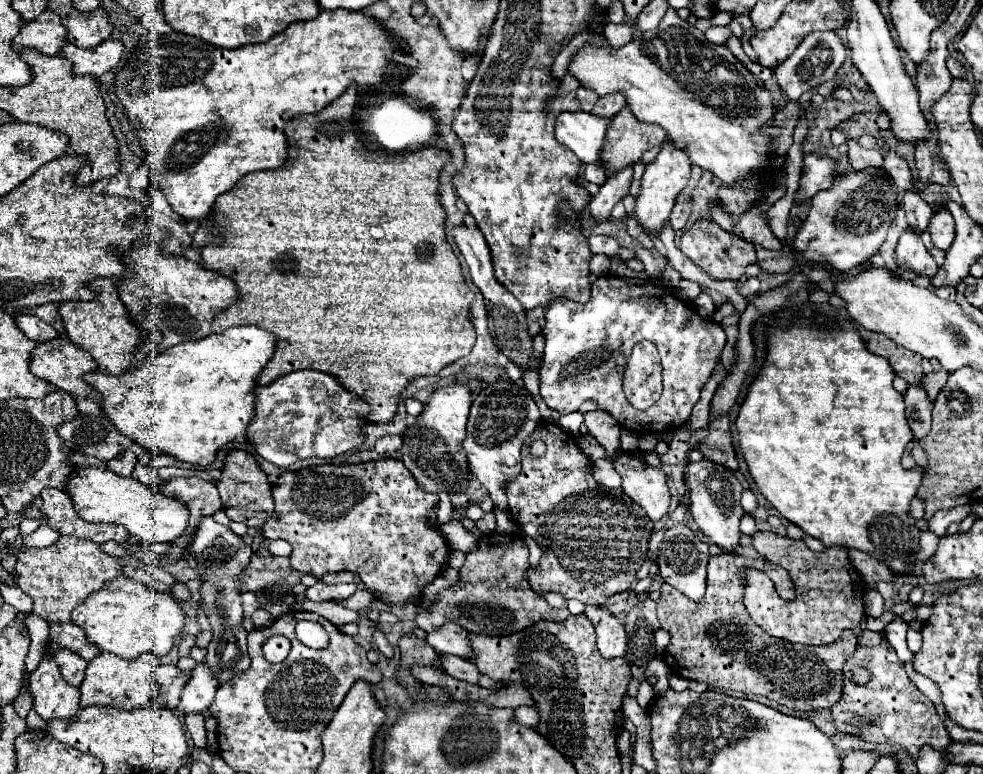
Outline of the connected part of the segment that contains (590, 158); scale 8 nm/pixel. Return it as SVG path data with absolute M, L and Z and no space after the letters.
M583 110L561 112L555 120L557 142L569 148L585 164L599 166L599 154L605 144L605 132L607 122Z

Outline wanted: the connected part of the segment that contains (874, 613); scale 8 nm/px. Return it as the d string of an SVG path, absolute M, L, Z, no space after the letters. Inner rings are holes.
M867 588L863 594L863 604L865 604L865 614L871 618L879 618L883 614L883 598L875 588Z

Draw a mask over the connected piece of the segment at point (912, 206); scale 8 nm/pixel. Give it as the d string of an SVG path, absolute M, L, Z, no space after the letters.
M909 190L903 196L903 210L907 214L909 228L915 228L915 232L923 232L931 220L933 208L923 200L923 196L917 190Z

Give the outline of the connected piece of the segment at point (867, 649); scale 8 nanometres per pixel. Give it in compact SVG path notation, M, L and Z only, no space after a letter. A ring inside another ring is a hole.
M863 630L857 642L857 652L845 660L843 670L845 690L841 700L831 706L831 720L839 732L859 736L873 744L901 746L911 758L917 758L923 746L945 752L945 748L951 744L951 738L943 726L943 720L937 716L933 702L911 682L903 662L897 658L883 632ZM853 666L863 666L873 674L865 686L859 686L851 680Z

